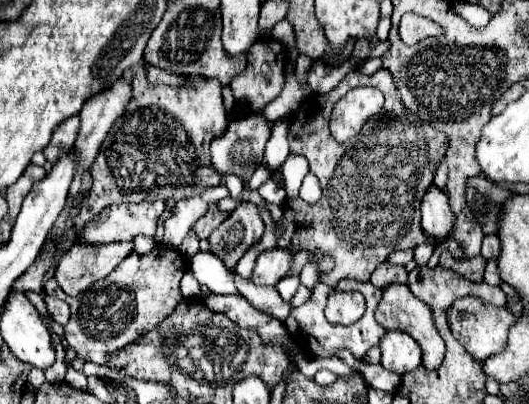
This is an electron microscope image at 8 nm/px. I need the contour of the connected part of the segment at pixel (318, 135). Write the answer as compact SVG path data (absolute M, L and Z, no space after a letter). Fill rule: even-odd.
M379 69L371 77L351 71L337 87L357 87L357 83L381 89L385 95L385 105L381 113L377 113L377 127L365 127L347 145L333 141L329 133L329 115L331 107L335 105L335 89L327 95L311 93L301 107L289 115L291 153L303 155L309 161L309 171L319 179L323 195L313 205L299 197L287 197L283 207L285 219L281 223L273 223L279 249L287 249L289 253L299 253L305 249L311 253L309 261L315 265L323 257L331 257L335 261L335 267L329 273L319 271L319 283L333 288L325 307L327 321L337 323L345 317L341 325L351 325L365 313L365 297L361 293L337 291L335 285L341 279L369 283L371 273L387 259L389 253L397 249L415 249L427 239L421 229L419 203L427 185L433 183L433 169L437 169L449 147L449 137L445 137L445 133L439 133L431 125L425 125L425 121L421 121L417 115L403 109L393 79L385 69ZM345 157L351 159L349 167L355 165L355 173L345 171Z

